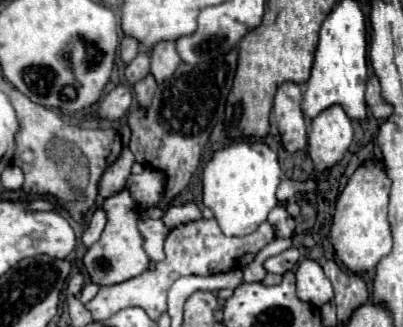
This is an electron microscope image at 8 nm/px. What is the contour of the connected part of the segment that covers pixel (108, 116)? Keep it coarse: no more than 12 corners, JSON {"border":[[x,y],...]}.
{"border":[[116,86],[96,114],[104,120],[122,118],[132,104],[132,88]]}

